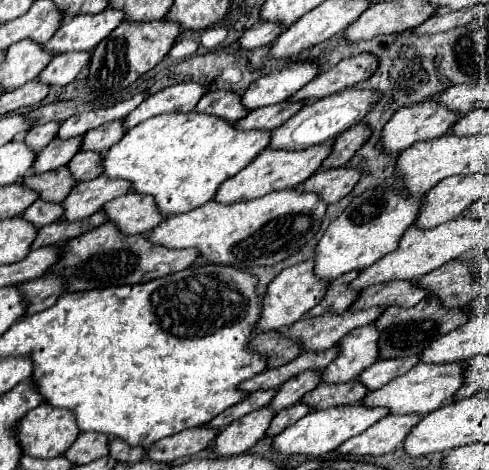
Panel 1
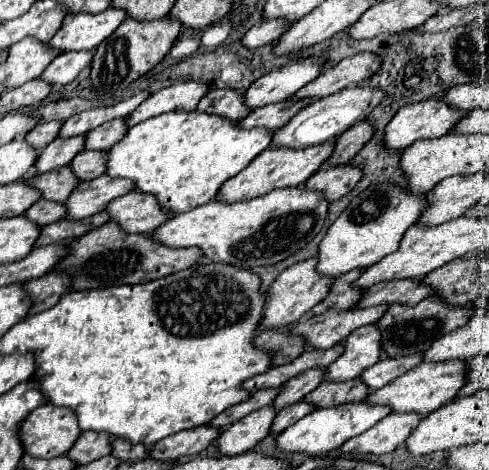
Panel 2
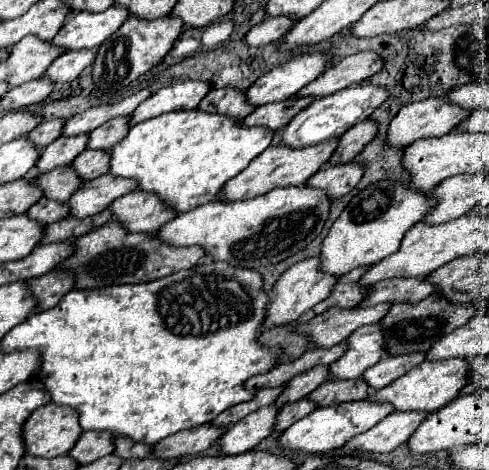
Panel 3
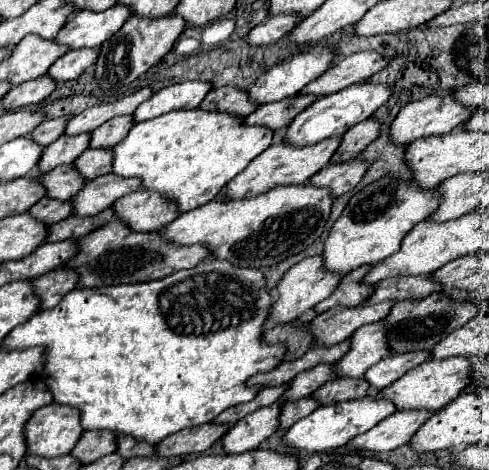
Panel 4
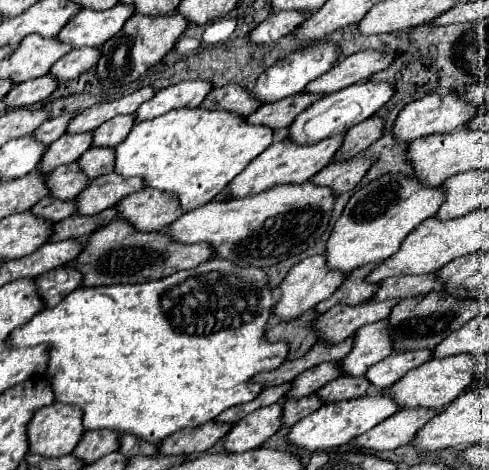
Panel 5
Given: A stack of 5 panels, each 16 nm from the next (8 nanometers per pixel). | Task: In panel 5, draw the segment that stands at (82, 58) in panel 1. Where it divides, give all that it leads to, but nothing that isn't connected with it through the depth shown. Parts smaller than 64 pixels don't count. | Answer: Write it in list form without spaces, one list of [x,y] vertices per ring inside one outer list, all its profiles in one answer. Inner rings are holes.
[[[78,48],[70,50],[66,56],[62,56],[52,68],[50,76],[56,78],[58,82],[74,80],[82,72],[86,72],[90,66],[96,66],[96,60],[100,58],[100,48]]]

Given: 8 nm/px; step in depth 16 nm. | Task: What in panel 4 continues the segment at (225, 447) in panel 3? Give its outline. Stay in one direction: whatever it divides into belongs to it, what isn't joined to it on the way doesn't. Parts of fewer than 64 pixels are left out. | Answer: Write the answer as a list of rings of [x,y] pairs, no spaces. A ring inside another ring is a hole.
[[[278,404],[264,406],[248,414],[246,418],[230,426],[228,432],[220,438],[222,450],[226,454],[242,454],[242,452],[254,450],[262,440],[274,434],[278,426],[278,414],[280,414]]]

